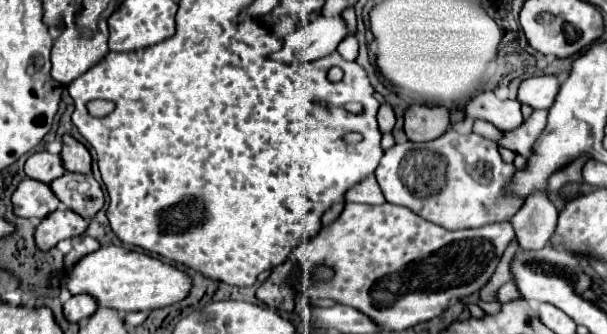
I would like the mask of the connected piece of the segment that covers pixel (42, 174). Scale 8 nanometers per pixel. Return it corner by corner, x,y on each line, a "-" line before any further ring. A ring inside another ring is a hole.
46,150
42,152
34,152
26,164
24,164
24,172
28,178
34,178
34,180
40,180
44,184
50,184
52,180
56,180
58,176
62,176
66,170
62,166
62,158
60,156
54,156

